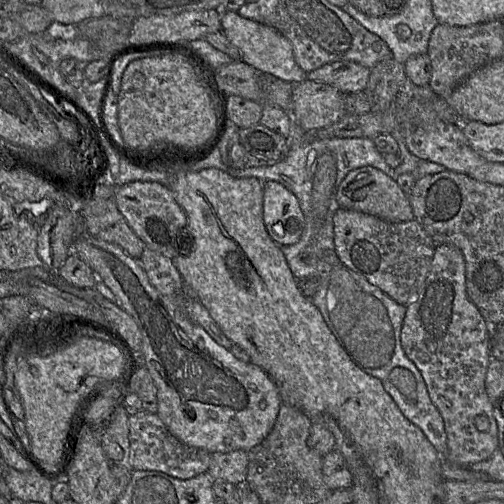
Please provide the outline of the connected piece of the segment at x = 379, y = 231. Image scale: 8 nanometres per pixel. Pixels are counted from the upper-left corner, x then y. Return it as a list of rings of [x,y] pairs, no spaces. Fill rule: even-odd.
[[[340,207],[333,216],[333,227],[335,252],[346,268],[364,276],[401,305],[413,300],[429,273],[435,252],[432,239],[416,220],[391,223]]]

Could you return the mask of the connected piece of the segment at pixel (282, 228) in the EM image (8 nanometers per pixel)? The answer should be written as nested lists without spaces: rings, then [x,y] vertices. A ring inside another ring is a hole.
[[[276,181],[263,182],[263,221],[269,236],[279,246],[297,243],[305,227],[297,197]]]

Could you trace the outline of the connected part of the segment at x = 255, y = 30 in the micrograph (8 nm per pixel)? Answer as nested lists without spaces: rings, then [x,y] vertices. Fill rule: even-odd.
[[[222,11],[221,32],[240,50],[241,60],[258,72],[271,74],[291,84],[307,79],[307,73],[295,61],[291,42],[275,28],[243,18],[237,12]]]

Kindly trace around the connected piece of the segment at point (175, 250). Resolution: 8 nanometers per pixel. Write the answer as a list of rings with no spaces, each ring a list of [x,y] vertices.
[[[134,181],[116,187],[115,201],[119,212],[146,248],[171,260],[179,254],[179,244],[182,250],[183,236],[176,241],[176,235],[186,227],[187,218],[167,185]]]

